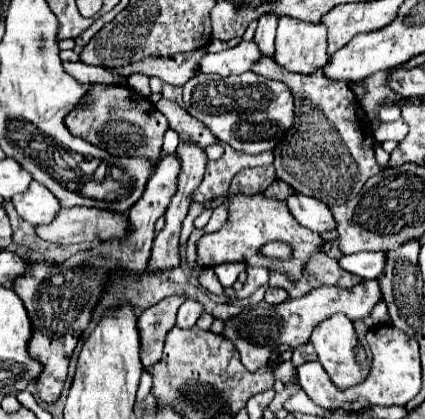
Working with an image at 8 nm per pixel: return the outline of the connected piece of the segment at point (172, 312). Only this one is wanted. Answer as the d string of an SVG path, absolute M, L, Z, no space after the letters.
M183 296L165 298L163 302L147 308L137 320L137 330L141 340L141 364L145 368L159 362L165 336L175 326L177 308L181 306L181 302L183 302Z

